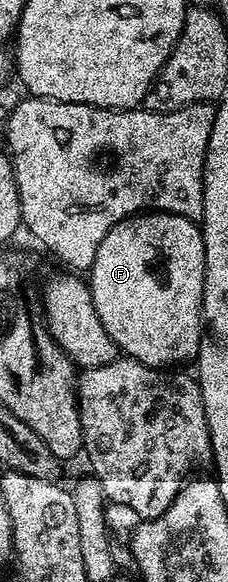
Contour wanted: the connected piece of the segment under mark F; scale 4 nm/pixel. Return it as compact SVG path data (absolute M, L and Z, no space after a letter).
M156 210L119 221L99 242L87 283L103 330L128 359L165 370L196 357L203 339L205 238L194 221Z

